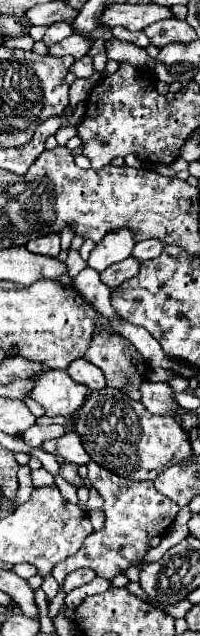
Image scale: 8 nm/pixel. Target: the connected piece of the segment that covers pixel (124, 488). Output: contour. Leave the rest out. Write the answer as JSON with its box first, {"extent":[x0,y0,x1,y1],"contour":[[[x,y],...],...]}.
{"extent":[48,461,180,620],"contour":[[[94,461],[88,463],[88,479],[90,479],[92,487],[104,499],[104,507],[102,507],[106,513],[104,527],[100,531],[94,531],[94,535],[90,535],[90,539],[86,539],[86,543],[82,545],[82,551],[78,551],[78,555],[72,555],[70,559],[64,559],[62,563],[58,563],[54,567],[52,577],[58,581],[60,588],[57,595],[48,604],[48,614],[52,620],[60,611],[63,613],[67,611],[64,604],[66,595],[62,591],[62,579],[66,579],[68,573],[82,569],[82,567],[92,567],[104,579],[112,579],[112,577],[120,575],[134,561],[138,561],[146,555],[148,541],[156,535],[162,535],[174,523],[174,517],[180,511],[178,505],[174,505],[160,491],[156,491],[152,481],[138,483],[138,481],[118,477]]]}

